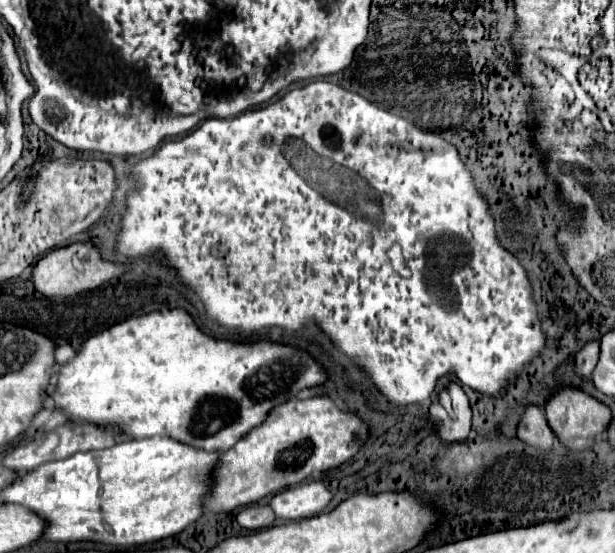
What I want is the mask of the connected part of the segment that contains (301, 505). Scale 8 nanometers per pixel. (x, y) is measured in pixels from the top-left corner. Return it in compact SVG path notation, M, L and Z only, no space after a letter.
M308 481L275 494L269 502L277 520L301 520L321 514L333 494L322 481Z

